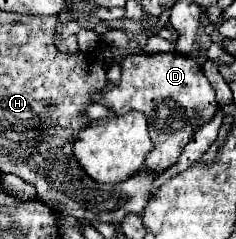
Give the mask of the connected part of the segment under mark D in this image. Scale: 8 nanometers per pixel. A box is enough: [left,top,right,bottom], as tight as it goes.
[93,52,217,172]

